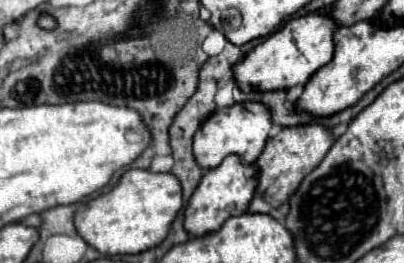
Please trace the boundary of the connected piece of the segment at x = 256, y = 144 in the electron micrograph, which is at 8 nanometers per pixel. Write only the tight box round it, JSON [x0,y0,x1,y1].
[194,101,272,167]

